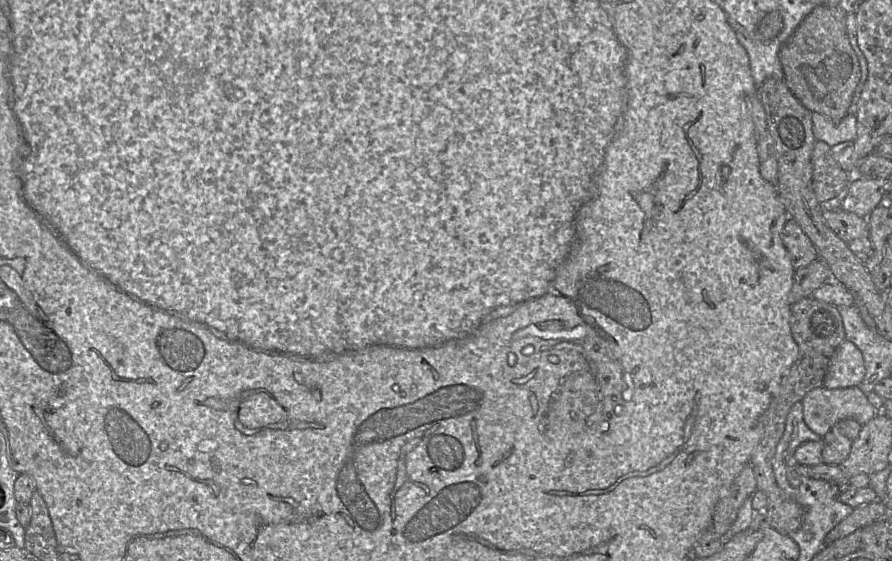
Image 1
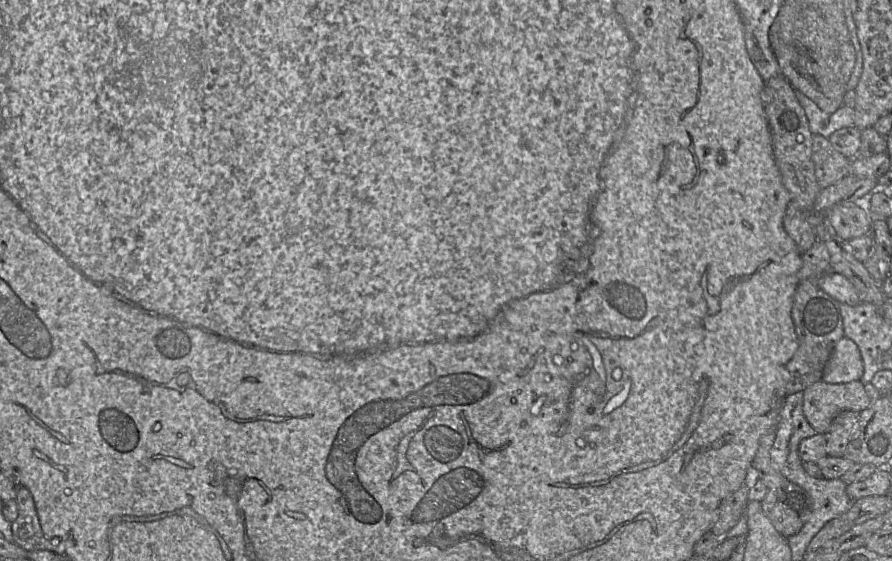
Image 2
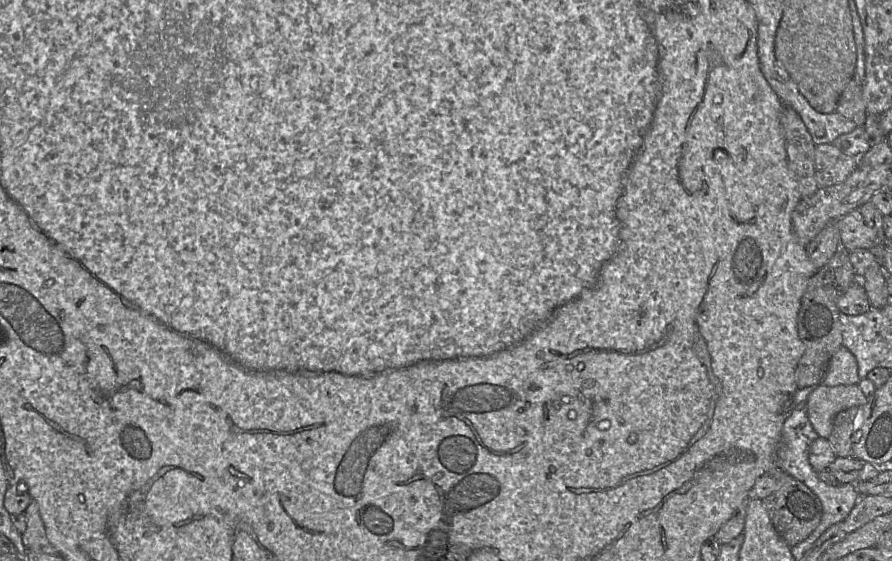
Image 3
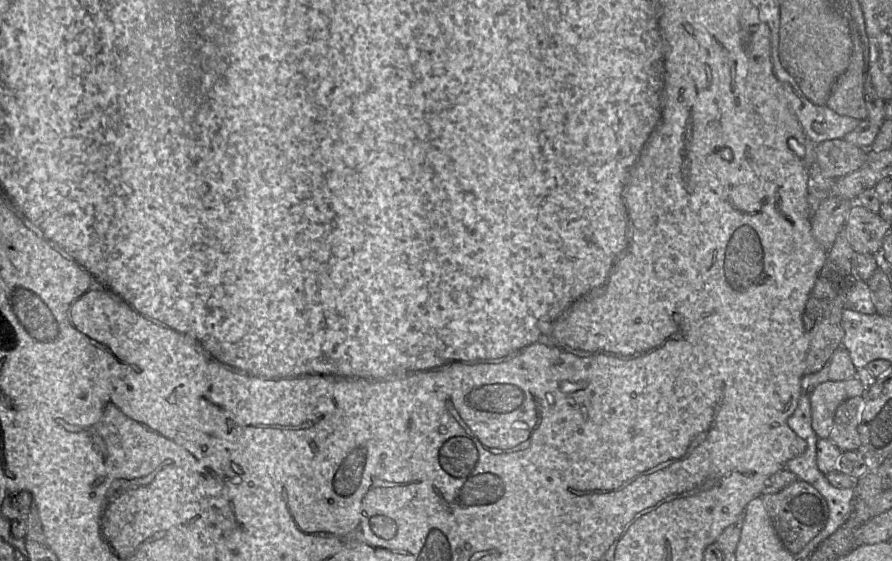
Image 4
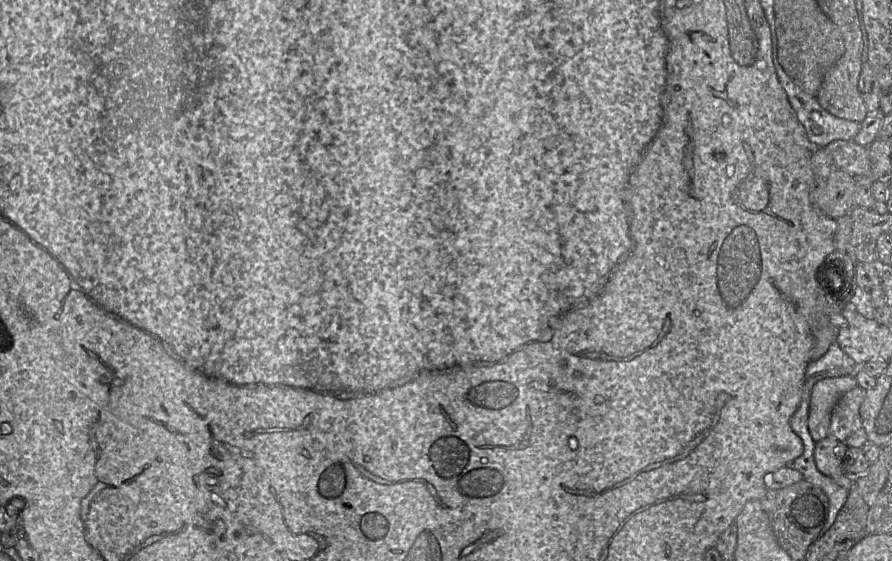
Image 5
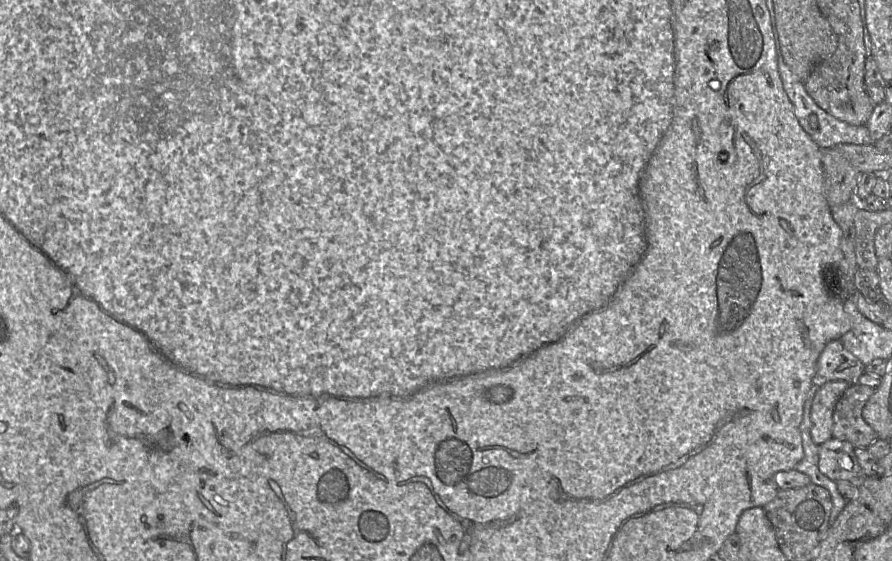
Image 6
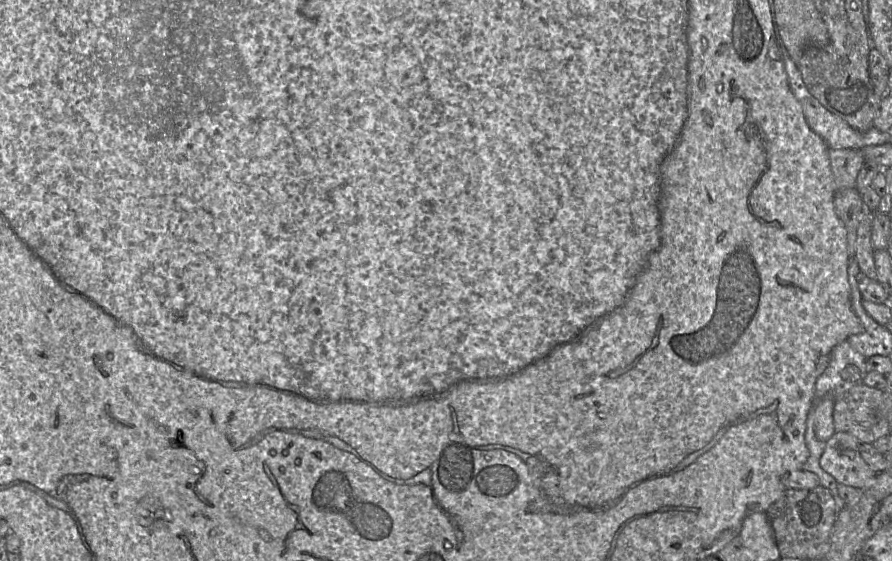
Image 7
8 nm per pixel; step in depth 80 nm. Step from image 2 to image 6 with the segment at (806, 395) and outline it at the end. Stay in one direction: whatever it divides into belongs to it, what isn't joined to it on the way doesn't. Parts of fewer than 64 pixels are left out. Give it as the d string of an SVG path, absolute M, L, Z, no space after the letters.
M844 380L829 381L817 391L811 409L811 436L821 445L833 437L833 413L835 406L851 385Z

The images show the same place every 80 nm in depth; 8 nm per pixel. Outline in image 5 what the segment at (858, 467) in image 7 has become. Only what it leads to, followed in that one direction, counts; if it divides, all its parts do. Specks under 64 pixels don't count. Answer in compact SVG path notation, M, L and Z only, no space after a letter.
M831 436L816 442L814 450L816 467L822 474L829 477L845 474L843 463L848 448L844 443Z

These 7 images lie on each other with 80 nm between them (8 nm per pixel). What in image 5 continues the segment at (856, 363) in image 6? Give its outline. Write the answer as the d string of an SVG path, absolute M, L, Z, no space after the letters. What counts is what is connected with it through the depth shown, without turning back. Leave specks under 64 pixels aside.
M834 341L824 356L808 365L804 390L811 392L814 385L824 379L855 375L858 369L856 362L840 348L837 341Z

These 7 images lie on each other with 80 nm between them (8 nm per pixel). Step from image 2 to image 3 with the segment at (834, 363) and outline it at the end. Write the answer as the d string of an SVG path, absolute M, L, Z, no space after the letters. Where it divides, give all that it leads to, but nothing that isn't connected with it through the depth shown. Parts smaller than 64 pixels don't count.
M841 346L831 357L822 383L826 386L858 384L858 365L855 356Z

